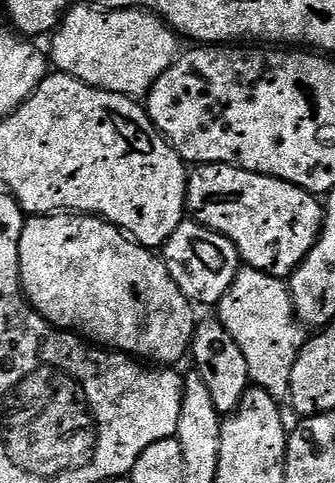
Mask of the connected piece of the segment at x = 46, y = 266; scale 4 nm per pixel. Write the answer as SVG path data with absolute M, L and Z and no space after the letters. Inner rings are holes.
M87 214L29 215L20 239L20 286L43 320L74 332L101 347L125 353L156 366L176 366L189 355L198 323L197 309L178 290L163 259L98 216Z

